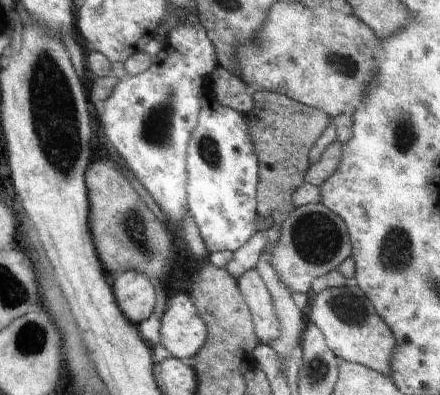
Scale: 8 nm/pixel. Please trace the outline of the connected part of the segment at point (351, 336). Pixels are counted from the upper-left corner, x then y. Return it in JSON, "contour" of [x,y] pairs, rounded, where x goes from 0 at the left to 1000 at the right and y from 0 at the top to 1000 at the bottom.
{"contour":[[[811,719],[730,732],[723,744],[707,744],[702,770],[709,775],[702,813],[730,835],[761,901],[789,919],[811,919],[886,952],[900,856]]]}

